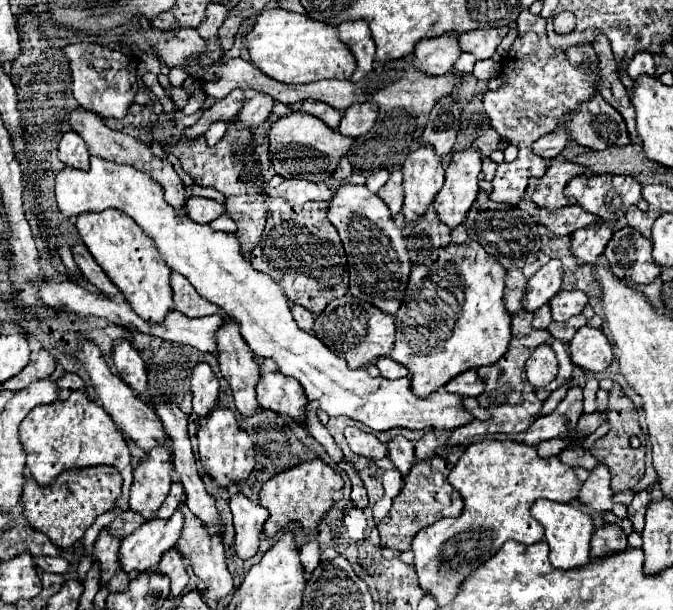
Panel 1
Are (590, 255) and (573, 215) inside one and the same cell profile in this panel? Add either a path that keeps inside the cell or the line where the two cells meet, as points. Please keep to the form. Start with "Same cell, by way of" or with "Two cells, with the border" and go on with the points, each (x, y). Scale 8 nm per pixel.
Two cells, with the border (571, 237), (572, 232), (575, 232), (580, 228), (588, 228), (588, 226), (597, 225), (597, 223), (600, 223), (601, 221)

